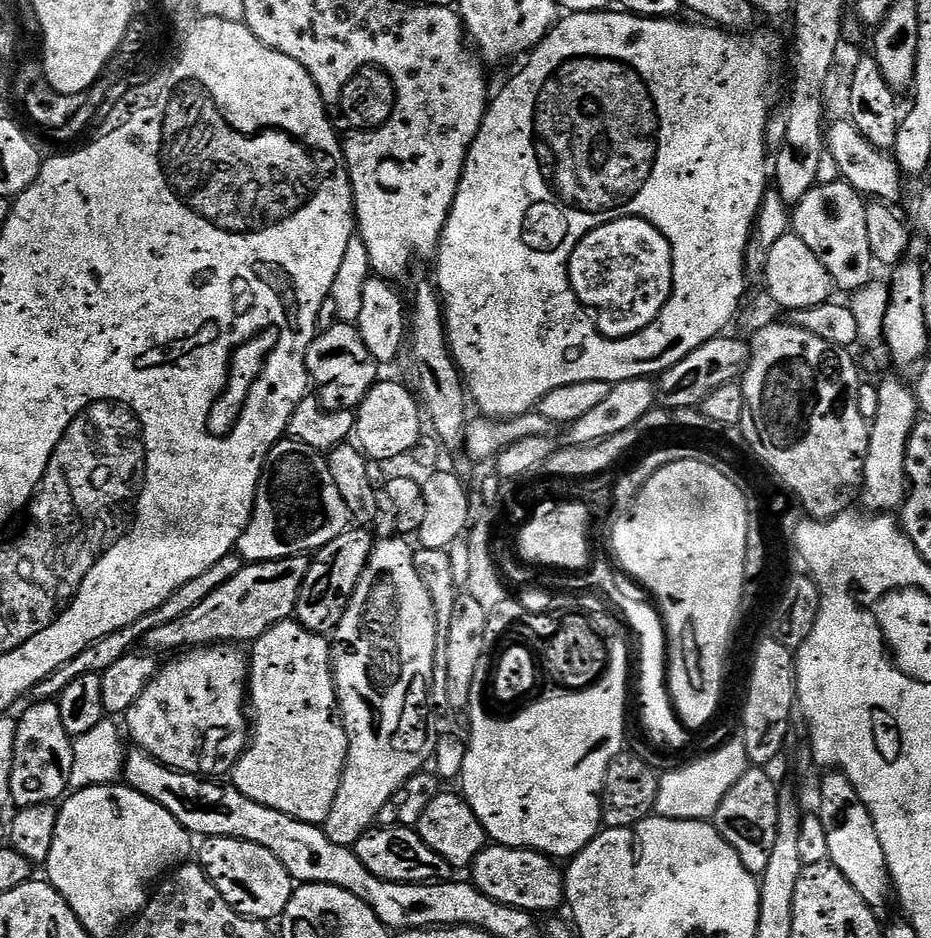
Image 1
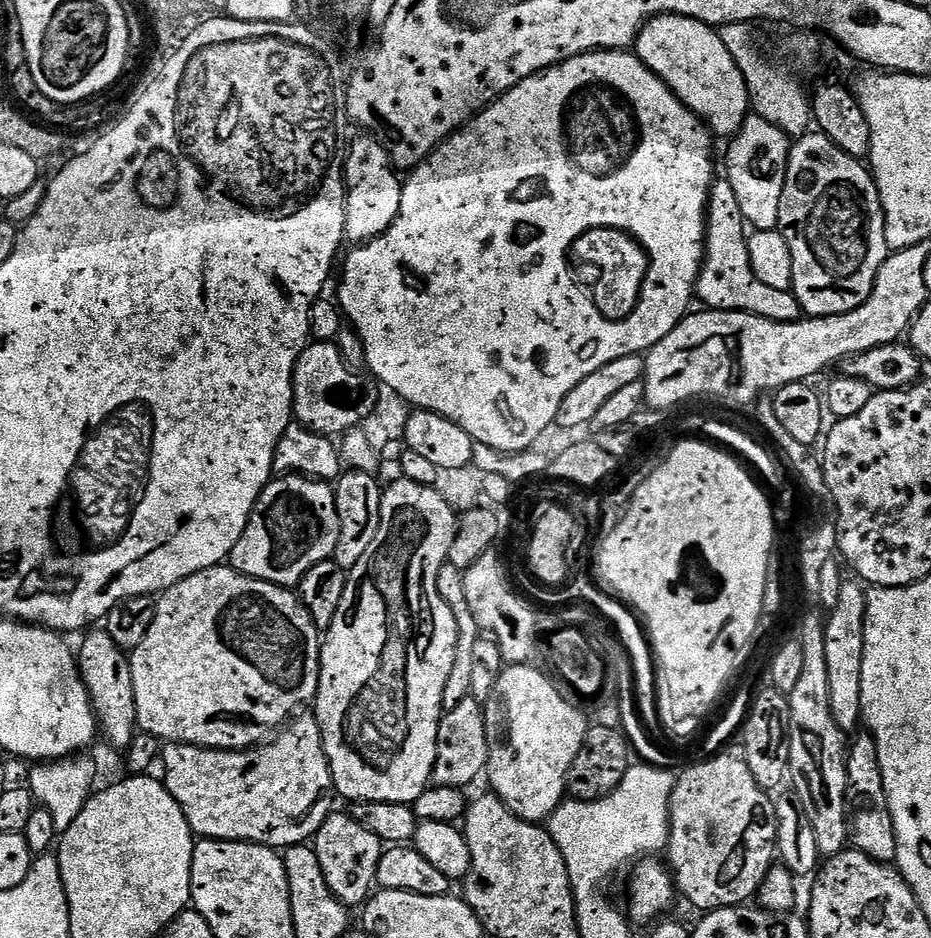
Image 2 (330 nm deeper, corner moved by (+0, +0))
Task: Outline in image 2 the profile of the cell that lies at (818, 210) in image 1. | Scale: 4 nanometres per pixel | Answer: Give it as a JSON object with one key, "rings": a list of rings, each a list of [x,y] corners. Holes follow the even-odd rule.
{"rings":[[[819,130],[800,137],[789,150],[789,168],[778,209],[778,230],[782,238],[786,238],[786,246],[790,246],[790,258],[794,258],[790,291],[798,298],[805,317],[837,316],[862,306],[862,302],[870,298],[878,270],[890,254],[876,179],[860,164],[863,163],[857,157],[834,146],[834,142]]]}

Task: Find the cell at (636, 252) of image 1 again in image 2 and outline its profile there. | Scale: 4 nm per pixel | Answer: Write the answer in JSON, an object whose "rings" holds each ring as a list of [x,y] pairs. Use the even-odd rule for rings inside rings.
{"rings":[[[595,228],[582,234],[570,249],[573,261],[593,268],[590,295],[596,309],[607,320],[625,320],[634,310],[648,273],[648,255],[640,243],[626,232],[613,228]]]}

